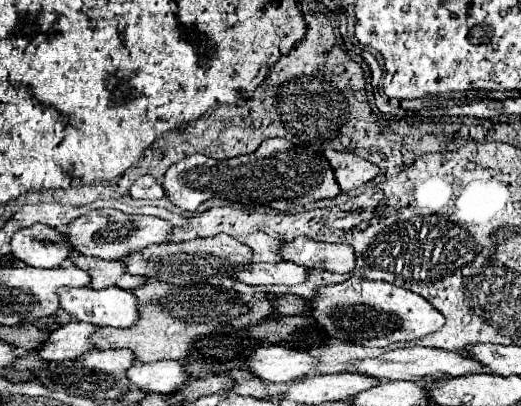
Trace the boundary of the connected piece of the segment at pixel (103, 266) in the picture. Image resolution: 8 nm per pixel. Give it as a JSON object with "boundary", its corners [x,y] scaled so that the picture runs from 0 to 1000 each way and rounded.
{"boundary":[[[140,626],[136,635],[152,660],[159,660],[163,670],[175,675],[179,695],[175,709],[179,714],[198,714],[209,704],[228,704],[240,714],[259,714],[267,704],[274,704],[286,685],[274,680],[251,680],[244,675],[244,655],[236,655],[236,640],[221,640],[221,645],[205,645],[205,640],[190,640],[190,635],[167,635],[159,626]]]}

